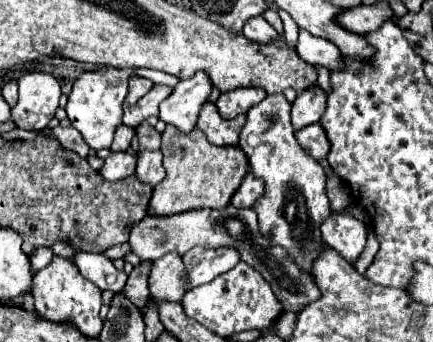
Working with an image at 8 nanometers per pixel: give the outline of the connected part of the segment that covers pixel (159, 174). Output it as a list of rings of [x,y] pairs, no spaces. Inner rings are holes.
[[[138,152],[138,164],[136,164],[136,174],[140,180],[144,180],[150,186],[156,186],[164,176],[164,166],[162,166],[162,152]]]

